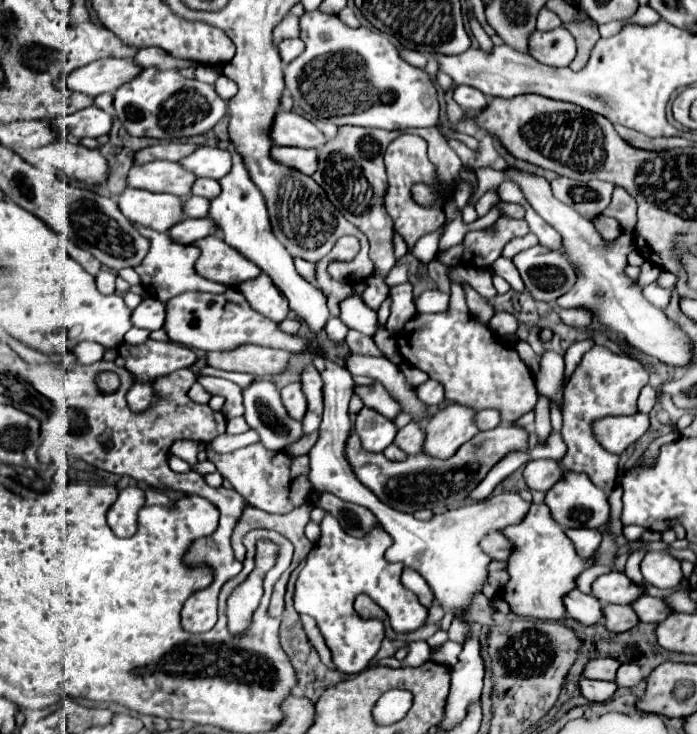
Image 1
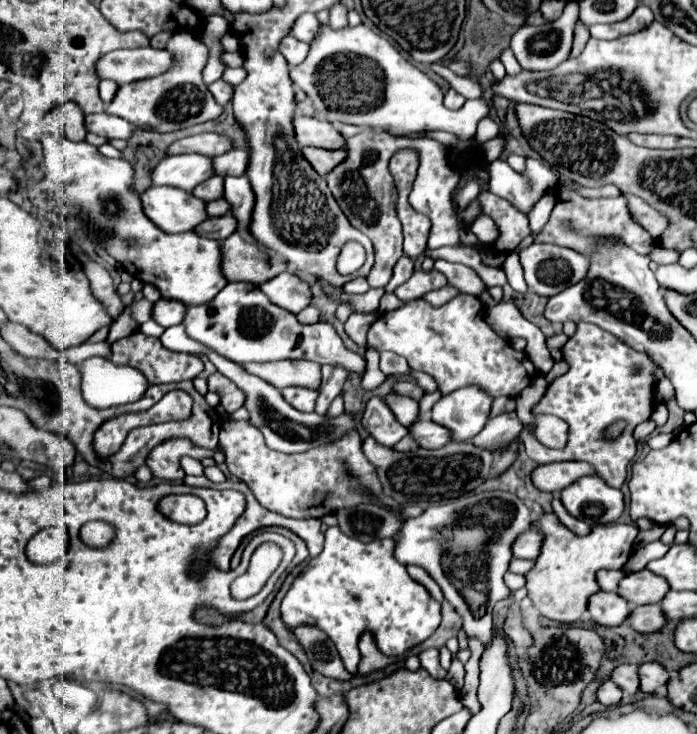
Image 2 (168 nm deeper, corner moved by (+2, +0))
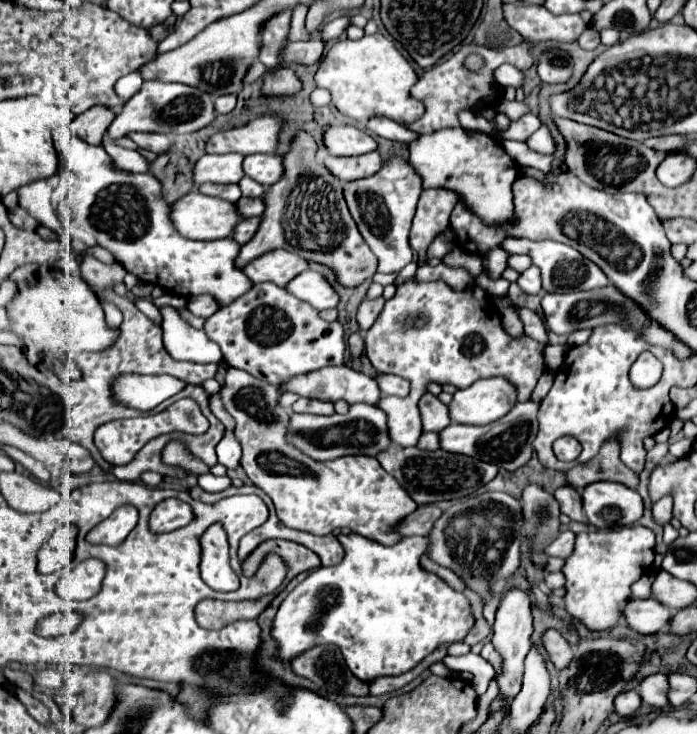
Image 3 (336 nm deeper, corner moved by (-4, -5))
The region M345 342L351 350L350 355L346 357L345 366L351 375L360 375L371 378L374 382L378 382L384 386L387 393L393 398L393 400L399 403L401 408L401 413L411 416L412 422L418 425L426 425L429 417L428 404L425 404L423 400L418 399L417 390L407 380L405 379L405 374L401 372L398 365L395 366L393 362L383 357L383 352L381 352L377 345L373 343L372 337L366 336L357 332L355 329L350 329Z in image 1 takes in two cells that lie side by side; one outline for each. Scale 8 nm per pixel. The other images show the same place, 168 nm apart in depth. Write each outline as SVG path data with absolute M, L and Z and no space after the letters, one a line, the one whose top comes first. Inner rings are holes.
M355 329L349 330L345 342L349 346L349 350L351 350L350 354L383 357L383 352L373 343L372 337L361 334Z
M350 354L346 357L345 366L351 375L369 377L383 385L393 400L399 403L401 413L411 416L415 424L426 425L430 419L428 404L418 399L416 388L407 382L398 365L385 357Z

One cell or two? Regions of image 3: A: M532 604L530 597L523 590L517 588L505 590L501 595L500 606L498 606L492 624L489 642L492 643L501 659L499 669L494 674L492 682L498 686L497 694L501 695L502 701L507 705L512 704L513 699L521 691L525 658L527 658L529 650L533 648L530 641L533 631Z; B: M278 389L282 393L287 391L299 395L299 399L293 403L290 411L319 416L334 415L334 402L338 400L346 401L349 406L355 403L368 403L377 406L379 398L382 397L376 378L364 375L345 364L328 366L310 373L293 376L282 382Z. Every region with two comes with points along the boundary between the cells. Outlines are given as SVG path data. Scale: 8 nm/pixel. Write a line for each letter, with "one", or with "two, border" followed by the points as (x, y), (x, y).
A: one
B: two, border (299, 397), (311, 397), (333, 403)

